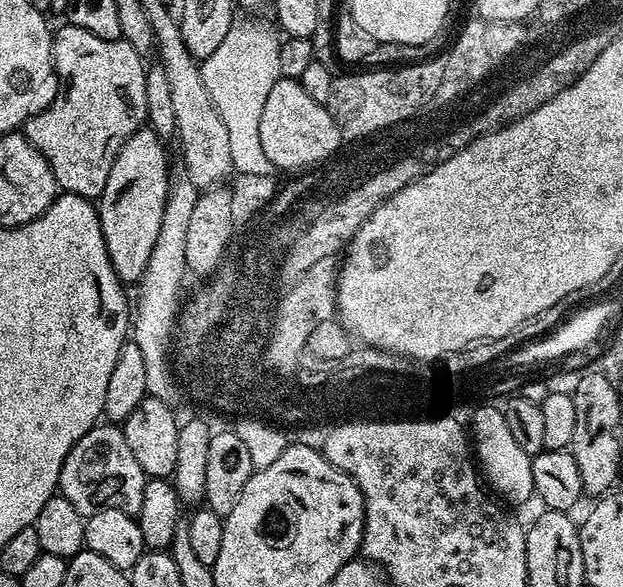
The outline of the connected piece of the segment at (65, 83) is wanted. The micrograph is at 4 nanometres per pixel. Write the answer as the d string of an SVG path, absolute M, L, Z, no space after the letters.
M64 25L61 31L55 32L52 40L52 66L60 78L60 94L46 110L24 124L22 133L35 145L38 153L46 157L50 169L54 169L56 186L61 192L99 200L106 189L106 181L110 181L110 169L118 153L145 126L148 117L145 56L138 54L125 39L94 37L94 33L86 33L86 29Z

